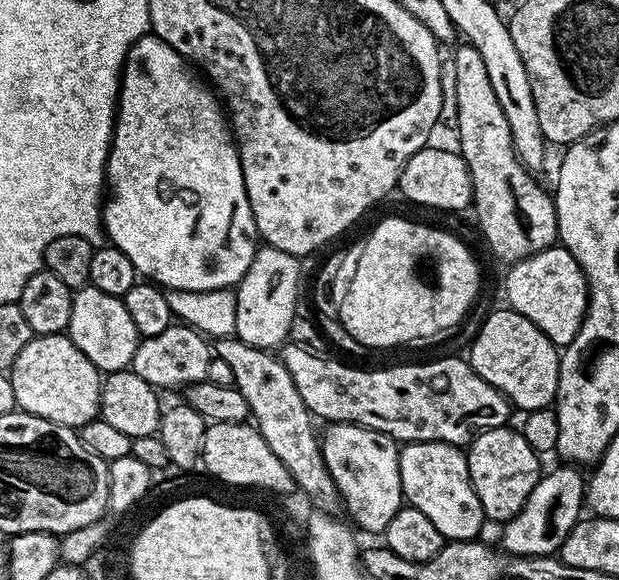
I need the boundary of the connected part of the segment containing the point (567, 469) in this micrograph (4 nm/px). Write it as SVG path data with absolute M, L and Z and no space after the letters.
M560 464L557 470L545 473L539 480L538 484L534 484L534 492L530 492L530 496L526 500L526 504L519 510L515 516L508 522L503 523L502 530L504 535L501 536L499 545L505 554L514 554L518 558L533 558L534 556L546 556L547 554L555 555L560 549L560 545L566 540L566 536L570 536L570 532L581 521L582 513L586 506L586 478L580 475L575 465Z

